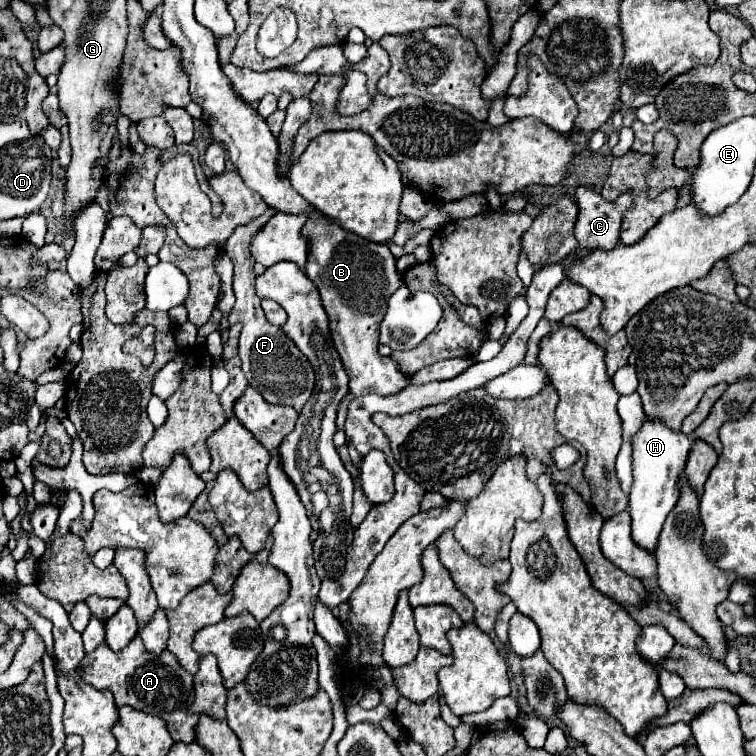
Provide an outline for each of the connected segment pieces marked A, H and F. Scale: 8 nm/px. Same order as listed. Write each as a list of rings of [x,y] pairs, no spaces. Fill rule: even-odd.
[[[138,635],[128,643],[128,647],[124,647],[118,653],[114,653],[106,643],[102,643],[96,651],[88,653],[80,661],[76,671],[86,683],[94,685],[96,689],[112,691],[118,707],[130,705],[138,711],[164,719],[174,741],[182,743],[194,741],[194,725],[198,723],[198,717],[190,717],[194,675],[182,669],[168,649],[164,649],[160,655],[148,653]]]
[[[650,419],[644,421],[642,429],[632,439],[634,483],[630,491],[628,511],[632,517],[632,539],[648,551],[654,551],[662,525],[678,501],[676,481],[682,475],[690,445],[692,441],[688,435],[670,431],[660,421],[650,421]]]
[[[268,209],[262,217],[250,221],[244,227],[238,227],[232,237],[226,241],[224,253],[232,259],[234,263],[234,295],[236,295],[236,303],[230,311],[228,321],[240,321],[242,327],[242,335],[240,335],[240,359],[242,359],[242,371],[248,379],[248,383],[258,389],[262,393],[262,397],[268,403],[278,403],[278,405],[290,405],[296,411],[302,411],[304,403],[308,401],[308,397],[312,395],[314,389],[314,369],[310,365],[310,361],[304,357],[304,353],[300,353],[300,349],[296,349],[296,345],[292,343],[290,337],[286,337],[286,333],[282,331],[282,327],[268,323],[268,319],[264,317],[264,311],[260,307],[260,297],[254,291],[254,259],[248,251],[250,245],[250,237],[274,215],[274,209]]]

